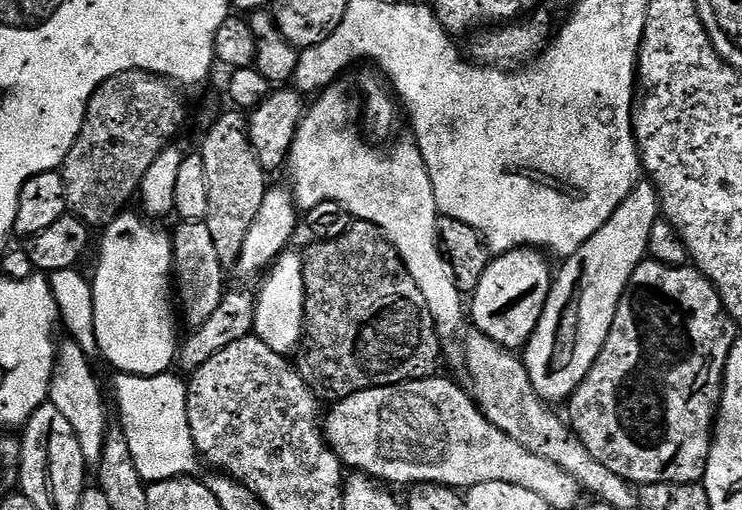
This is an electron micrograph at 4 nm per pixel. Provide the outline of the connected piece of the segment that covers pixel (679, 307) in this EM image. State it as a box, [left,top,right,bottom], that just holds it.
[567,258,726,486]

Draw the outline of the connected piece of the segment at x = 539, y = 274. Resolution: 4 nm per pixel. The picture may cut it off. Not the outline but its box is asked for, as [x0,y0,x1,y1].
[470,249,552,349]

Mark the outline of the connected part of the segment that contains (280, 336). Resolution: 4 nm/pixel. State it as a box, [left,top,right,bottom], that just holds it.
[254,250,304,353]

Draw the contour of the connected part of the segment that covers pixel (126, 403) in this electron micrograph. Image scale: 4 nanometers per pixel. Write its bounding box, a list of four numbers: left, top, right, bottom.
[115,374,198,482]

